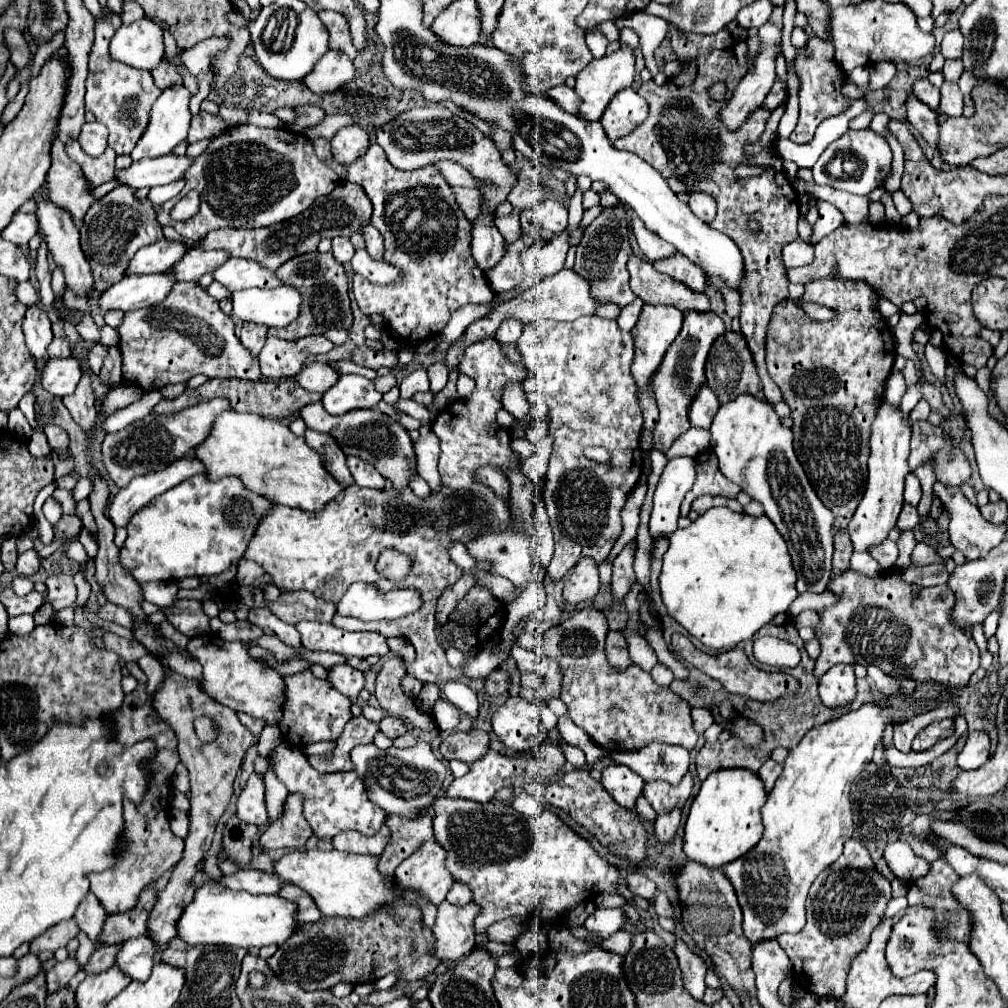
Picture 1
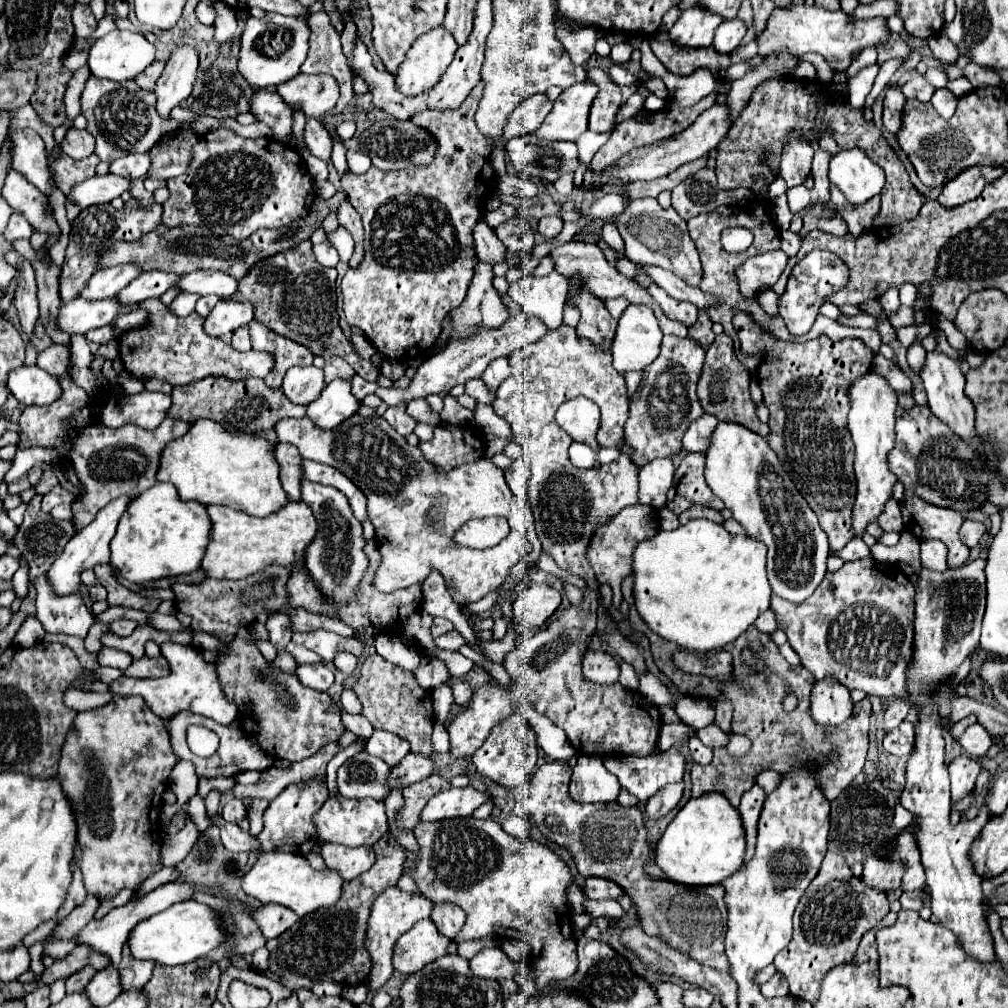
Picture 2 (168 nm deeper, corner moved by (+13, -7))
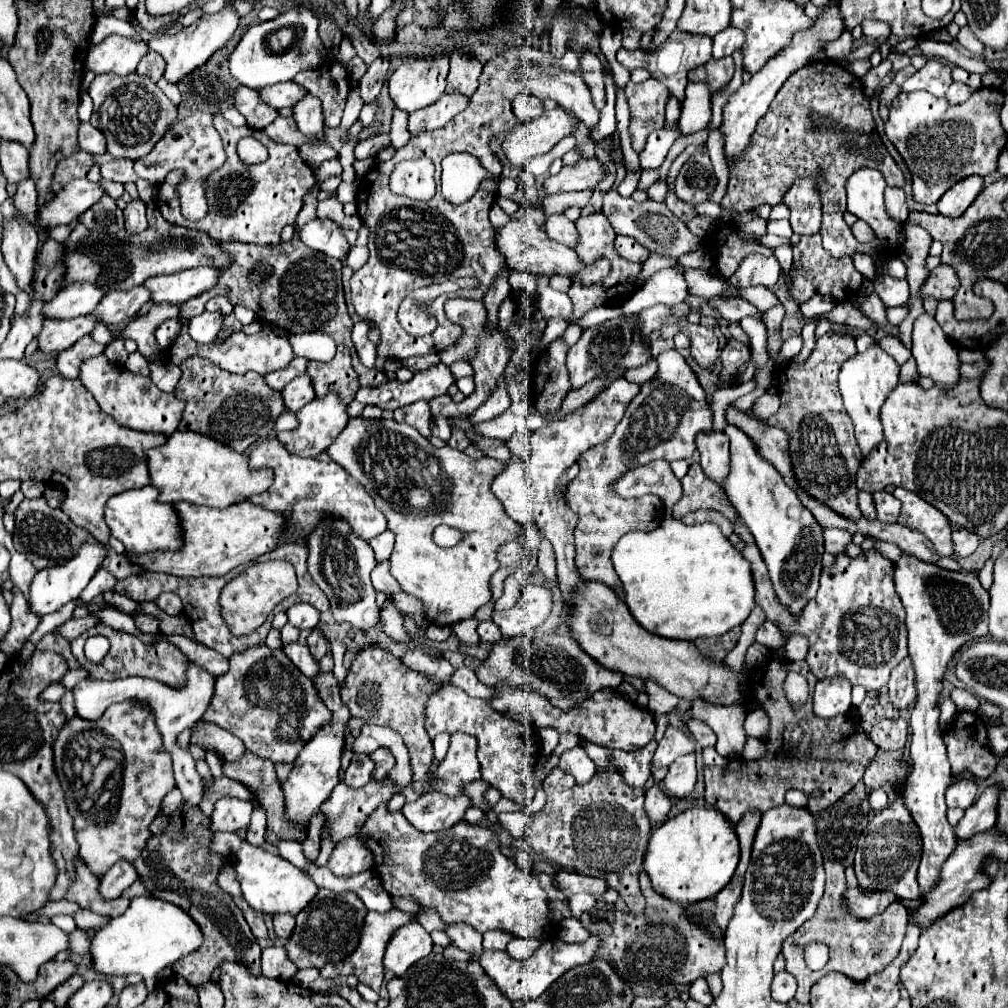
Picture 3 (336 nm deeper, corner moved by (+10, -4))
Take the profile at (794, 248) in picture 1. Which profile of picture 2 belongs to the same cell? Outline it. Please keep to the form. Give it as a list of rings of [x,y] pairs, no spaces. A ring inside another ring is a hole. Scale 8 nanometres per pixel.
[[[780,250],[758,254],[754,258],[744,260],[736,270],[742,296],[746,300],[752,300],[762,288],[772,288],[774,282],[780,278],[786,262],[788,256]]]

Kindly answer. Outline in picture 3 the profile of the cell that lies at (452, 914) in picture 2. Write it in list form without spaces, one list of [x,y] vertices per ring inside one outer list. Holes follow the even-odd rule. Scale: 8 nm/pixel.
[[[445,923],[445,933],[455,947],[471,951],[473,961],[477,961],[483,947],[481,947],[481,935],[477,931],[473,931],[473,927],[469,927],[465,923]]]

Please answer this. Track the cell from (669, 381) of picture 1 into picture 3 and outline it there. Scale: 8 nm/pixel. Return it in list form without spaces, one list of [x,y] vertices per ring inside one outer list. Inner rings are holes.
[[[667,349],[657,357],[657,375],[641,385],[639,395],[629,403],[613,437],[591,447],[579,457],[579,473],[569,483],[567,501],[579,515],[575,529],[575,565],[583,579],[601,581],[607,587],[621,591],[621,581],[611,565],[611,551],[617,541],[629,531],[651,531],[663,521],[663,503],[659,497],[645,495],[639,499],[621,499],[611,491],[611,483],[625,469],[651,463],[655,459],[675,461],[689,459],[695,453],[695,435],[713,427],[713,411],[705,401],[705,391],[699,385],[695,371],[677,353]]]

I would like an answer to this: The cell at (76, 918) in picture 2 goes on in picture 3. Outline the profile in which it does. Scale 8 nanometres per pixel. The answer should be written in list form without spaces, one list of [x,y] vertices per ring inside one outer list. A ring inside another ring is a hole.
[[[119,861],[115,863],[99,881],[99,893],[105,901],[113,901],[117,899],[123,889],[127,889],[133,881],[137,879],[137,871],[131,863],[127,861]]]

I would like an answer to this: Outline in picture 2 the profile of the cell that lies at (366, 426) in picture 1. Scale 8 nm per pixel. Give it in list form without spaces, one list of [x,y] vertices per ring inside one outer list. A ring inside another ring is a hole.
[[[354,414],[334,430],[318,430],[310,418],[286,418],[278,420],[274,430],[278,442],[294,444],[302,458],[334,466],[364,492],[370,522],[380,540],[382,566],[378,568],[374,586],[382,592],[422,584],[436,570],[446,580],[454,602],[466,606],[496,590],[510,574],[510,568],[532,550],[528,538],[518,530],[512,530],[500,544],[486,550],[452,546],[452,534],[468,520],[488,516],[510,518],[512,514],[514,496],[504,480],[502,468],[488,458],[442,472],[424,458],[418,446],[410,446],[380,416],[364,418]]]

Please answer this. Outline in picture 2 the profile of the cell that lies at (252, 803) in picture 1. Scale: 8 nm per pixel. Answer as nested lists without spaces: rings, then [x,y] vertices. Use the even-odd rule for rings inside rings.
[[[228,802],[222,810],[222,818],[226,822],[240,822],[246,818],[246,806],[244,802]]]

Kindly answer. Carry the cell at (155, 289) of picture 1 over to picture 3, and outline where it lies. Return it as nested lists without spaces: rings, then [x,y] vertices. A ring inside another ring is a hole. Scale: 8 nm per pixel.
[[[81,315],[77,319],[45,319],[43,329],[39,333],[39,349],[43,353],[59,353],[67,347],[71,347],[77,339],[83,335],[89,335],[95,325],[99,325],[99,319],[93,319],[93,315]]]

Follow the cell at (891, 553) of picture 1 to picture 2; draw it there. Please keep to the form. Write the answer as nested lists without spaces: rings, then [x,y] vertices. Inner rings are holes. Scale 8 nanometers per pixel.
[[[860,536],[852,538],[842,550],[834,552],[836,556],[840,556],[844,562],[852,562],[852,560],[860,560],[860,558],[870,558],[870,550],[864,544],[864,540]]]

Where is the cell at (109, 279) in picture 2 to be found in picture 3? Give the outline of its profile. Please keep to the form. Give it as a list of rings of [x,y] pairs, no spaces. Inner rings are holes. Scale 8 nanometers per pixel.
[[[67,283],[51,301],[43,305],[45,317],[55,319],[73,319],[79,315],[87,315],[97,307],[105,291],[101,287],[93,287],[93,283]]]

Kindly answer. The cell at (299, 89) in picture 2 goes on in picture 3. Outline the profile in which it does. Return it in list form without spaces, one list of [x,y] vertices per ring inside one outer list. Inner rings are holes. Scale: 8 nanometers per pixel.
[[[285,81],[285,83],[277,83],[273,87],[265,87],[259,93],[261,93],[261,99],[275,109],[293,107],[293,103],[301,101],[307,95],[307,91],[301,85],[297,85],[295,81]]]

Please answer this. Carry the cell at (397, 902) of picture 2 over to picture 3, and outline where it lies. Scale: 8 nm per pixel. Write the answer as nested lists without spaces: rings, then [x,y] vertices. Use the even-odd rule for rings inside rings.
[[[391,909],[391,911],[385,911],[385,913],[377,913],[377,911],[369,911],[367,917],[365,917],[365,925],[361,929],[361,941],[359,941],[359,947],[341,963],[337,965],[325,965],[321,969],[321,977],[329,979],[329,977],[339,977],[339,975],[355,975],[361,983],[369,985],[371,989],[379,991],[381,983],[383,983],[383,975],[385,975],[385,967],[383,967],[383,955],[385,955],[385,947],[389,943],[389,939],[393,937],[393,933],[403,927],[403,923],[409,923],[413,921],[415,915],[413,913],[405,913],[405,911],[399,911],[399,909]]]

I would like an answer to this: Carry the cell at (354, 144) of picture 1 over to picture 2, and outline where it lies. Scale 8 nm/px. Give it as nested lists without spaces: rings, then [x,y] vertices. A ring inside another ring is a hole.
[[[308,118],[308,122],[306,122],[304,144],[314,156],[318,156],[322,160],[328,160],[332,154],[332,136],[324,128],[324,124],[316,118]]]

